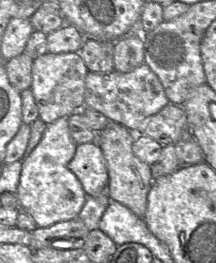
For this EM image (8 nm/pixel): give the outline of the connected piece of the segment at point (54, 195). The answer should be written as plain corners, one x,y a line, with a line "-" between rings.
61,117
47,125
38,145
22,159
16,196
20,207
32,216
38,227
48,227
79,217
87,195
79,179
68,168
76,147
70,135
68,117

